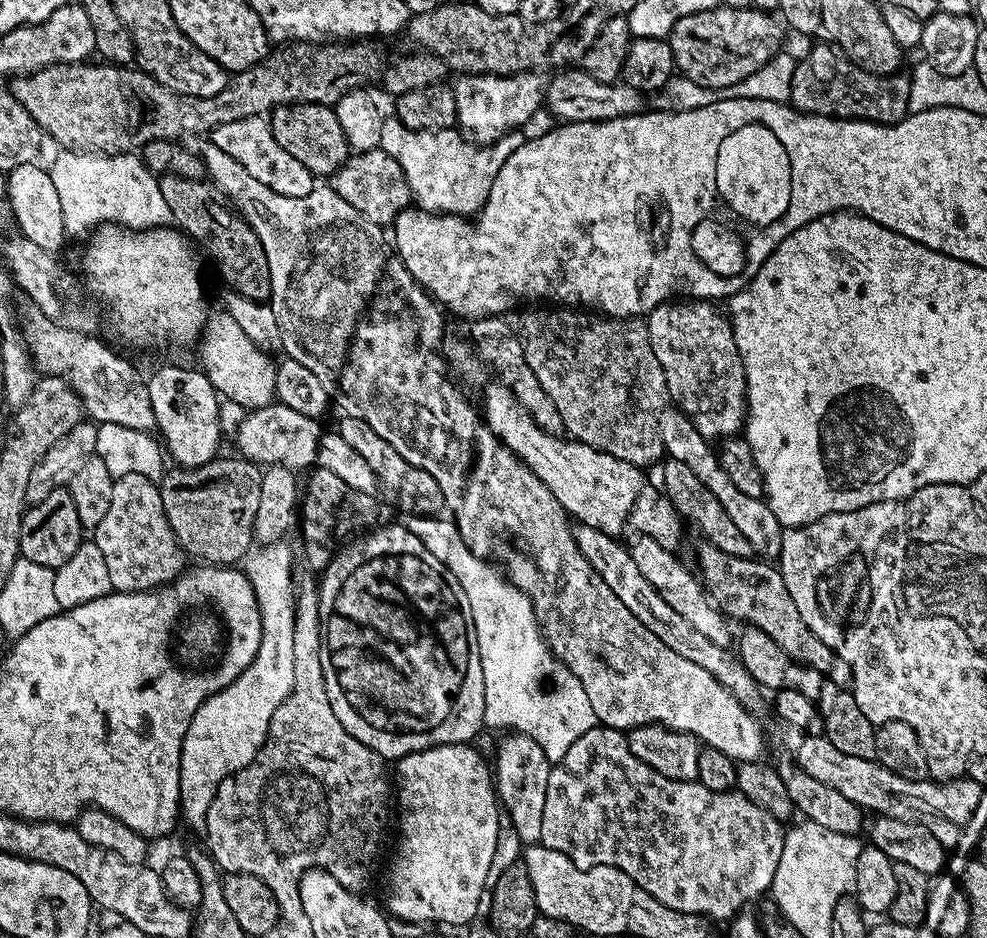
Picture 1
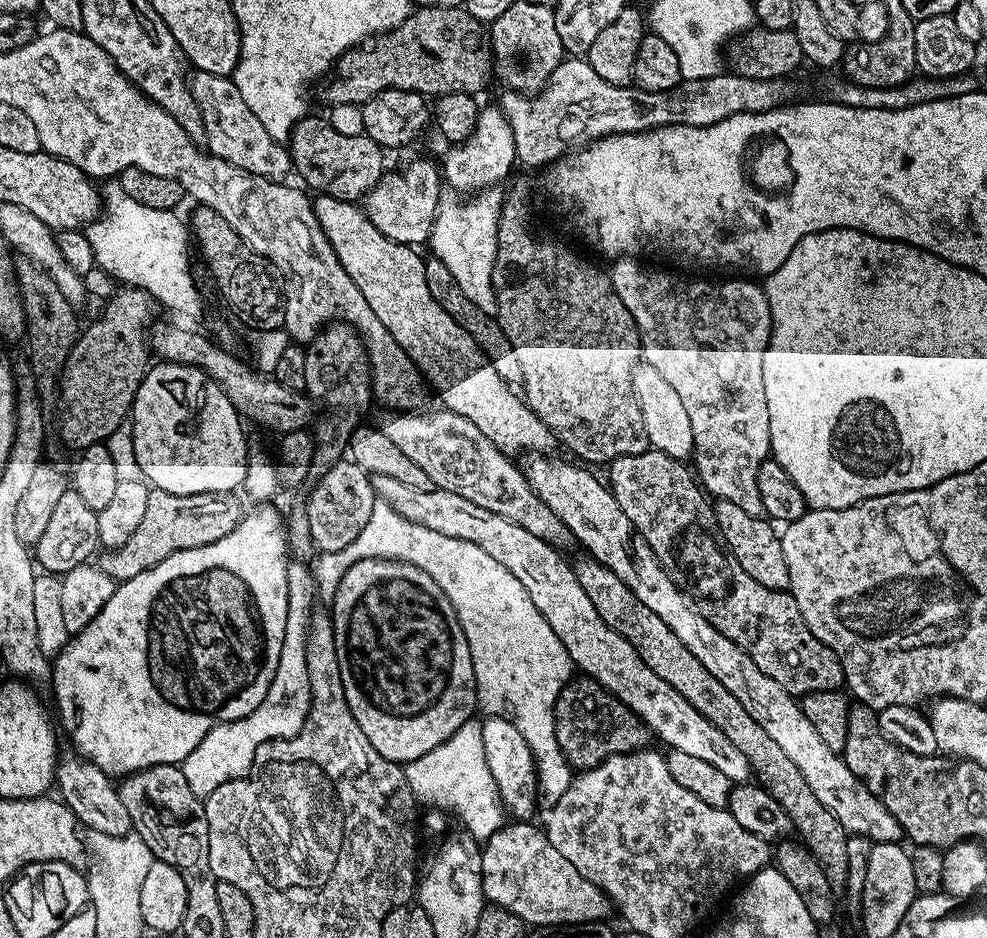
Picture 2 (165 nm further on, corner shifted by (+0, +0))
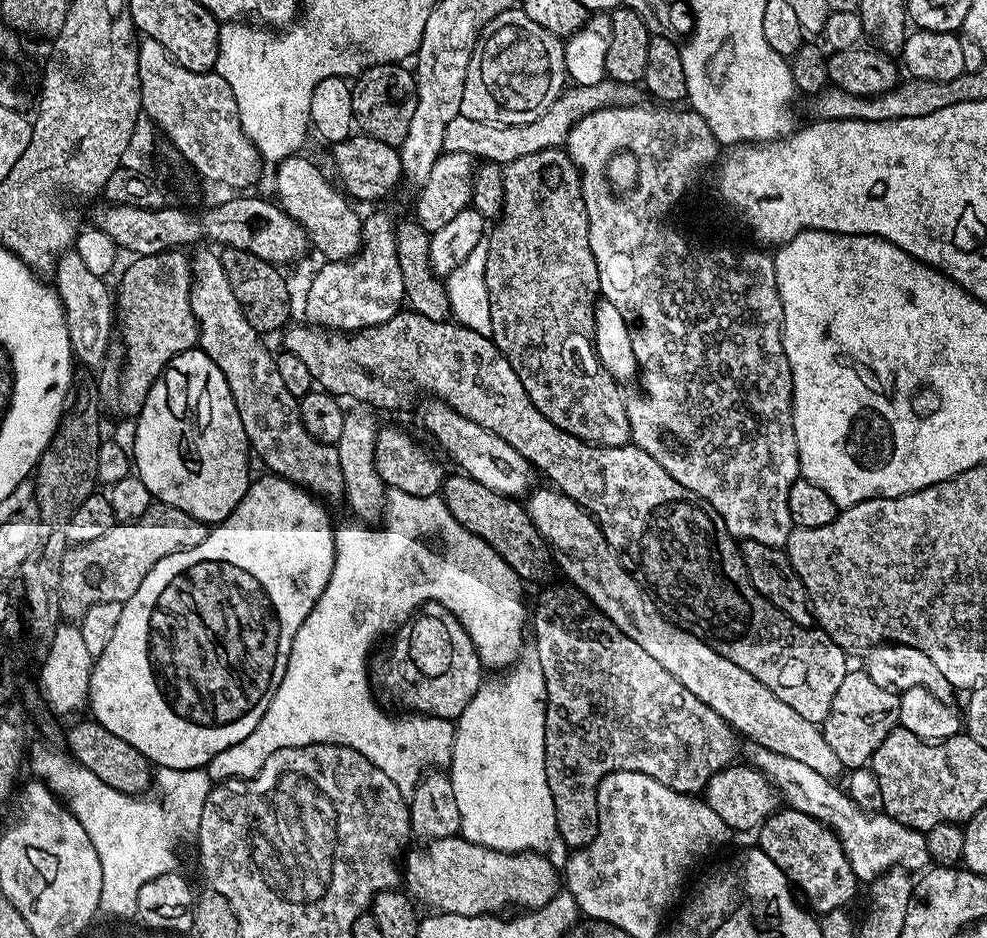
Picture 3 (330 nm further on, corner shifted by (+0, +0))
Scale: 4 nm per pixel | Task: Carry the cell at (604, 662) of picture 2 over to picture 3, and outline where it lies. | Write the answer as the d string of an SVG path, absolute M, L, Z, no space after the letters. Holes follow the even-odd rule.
M749 741L743 747L747 763L759 769L779 792L781 801L799 813L809 814L816 821L822 822L842 842L846 856L850 859L857 881L868 884L891 868L900 867L907 872L921 871L929 865L928 851L924 833L916 828L903 826L896 819L883 812L868 813L855 802L835 781L830 781L802 762L786 755L776 754L764 746Z

